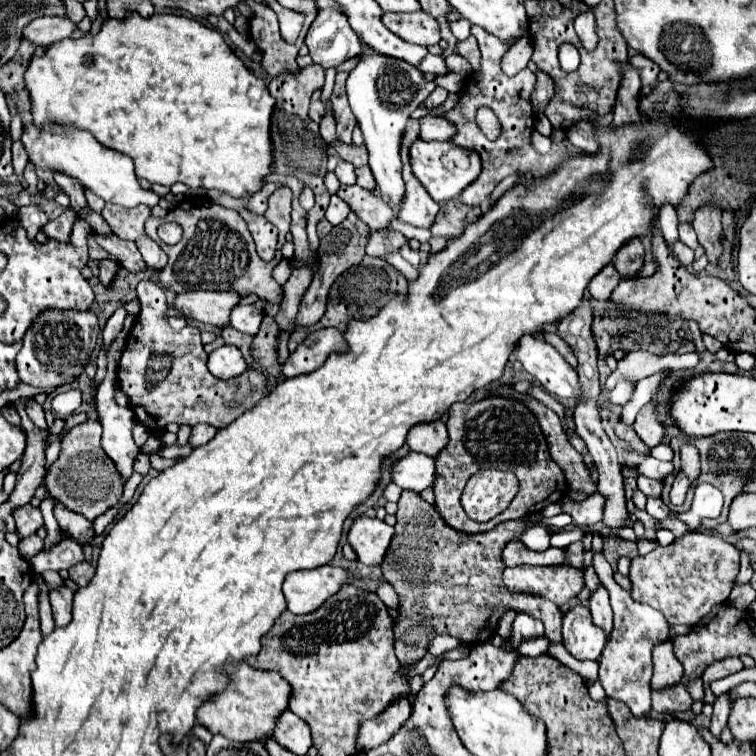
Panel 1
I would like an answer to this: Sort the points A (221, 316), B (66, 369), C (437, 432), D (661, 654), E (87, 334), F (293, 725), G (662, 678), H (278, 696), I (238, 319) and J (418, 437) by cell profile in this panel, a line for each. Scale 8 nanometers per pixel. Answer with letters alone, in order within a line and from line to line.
A
B E
C J
D G
F
H
I

